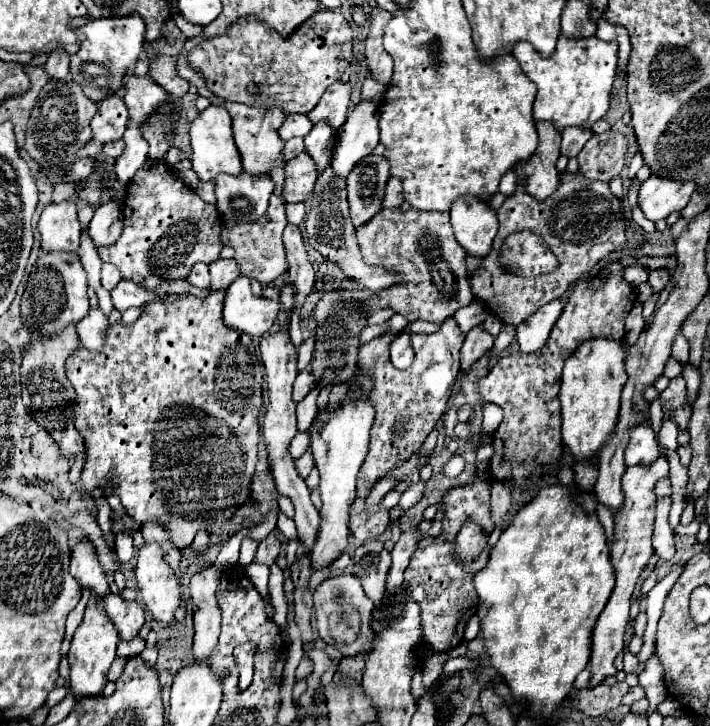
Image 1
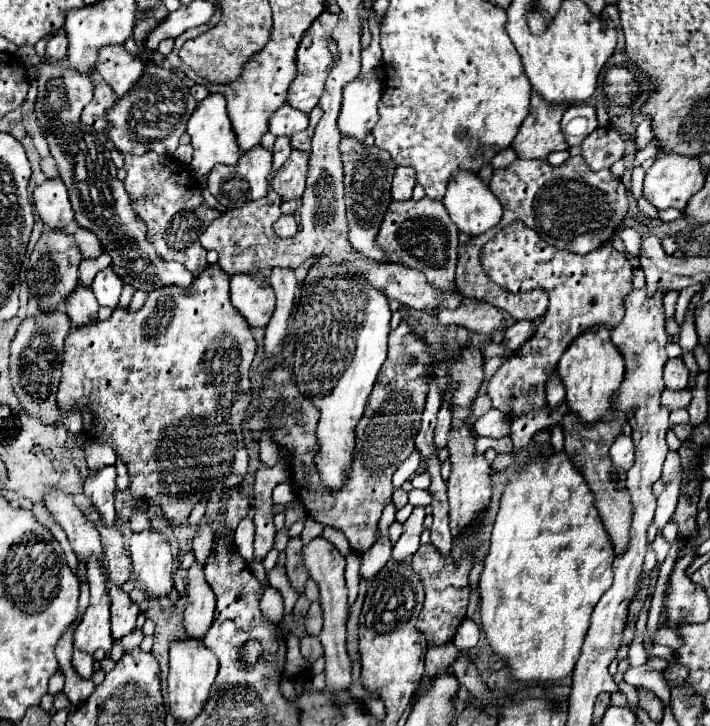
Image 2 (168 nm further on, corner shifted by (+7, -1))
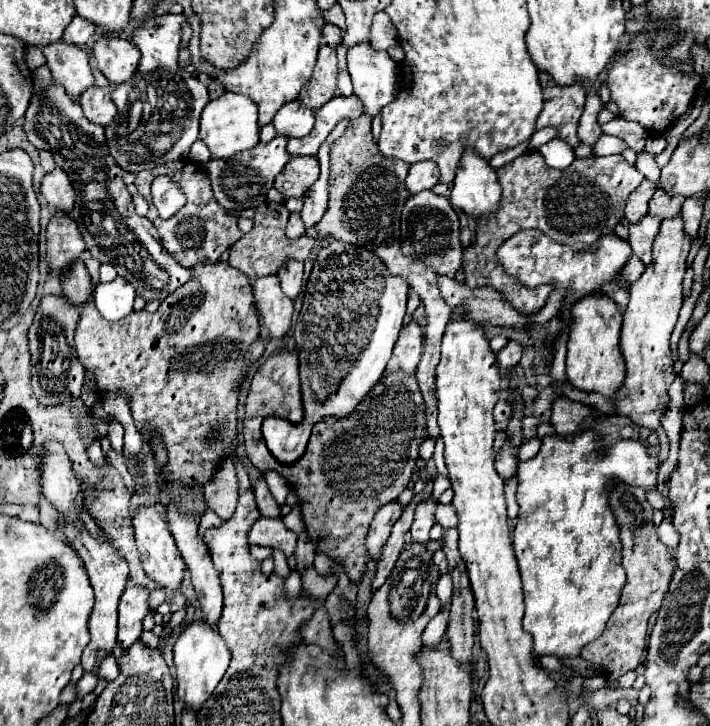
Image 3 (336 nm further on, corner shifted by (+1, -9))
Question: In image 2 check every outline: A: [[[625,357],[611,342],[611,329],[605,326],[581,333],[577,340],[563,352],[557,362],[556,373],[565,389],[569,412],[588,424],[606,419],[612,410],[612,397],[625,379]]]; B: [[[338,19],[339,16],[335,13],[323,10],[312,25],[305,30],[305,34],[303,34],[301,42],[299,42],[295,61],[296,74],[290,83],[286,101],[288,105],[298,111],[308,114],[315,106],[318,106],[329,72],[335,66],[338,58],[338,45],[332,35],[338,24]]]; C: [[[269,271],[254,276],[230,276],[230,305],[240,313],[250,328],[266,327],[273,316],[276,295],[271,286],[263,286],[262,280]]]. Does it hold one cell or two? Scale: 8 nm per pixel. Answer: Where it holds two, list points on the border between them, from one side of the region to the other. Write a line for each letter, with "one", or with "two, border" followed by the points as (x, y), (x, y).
A: one
B: one
C: one

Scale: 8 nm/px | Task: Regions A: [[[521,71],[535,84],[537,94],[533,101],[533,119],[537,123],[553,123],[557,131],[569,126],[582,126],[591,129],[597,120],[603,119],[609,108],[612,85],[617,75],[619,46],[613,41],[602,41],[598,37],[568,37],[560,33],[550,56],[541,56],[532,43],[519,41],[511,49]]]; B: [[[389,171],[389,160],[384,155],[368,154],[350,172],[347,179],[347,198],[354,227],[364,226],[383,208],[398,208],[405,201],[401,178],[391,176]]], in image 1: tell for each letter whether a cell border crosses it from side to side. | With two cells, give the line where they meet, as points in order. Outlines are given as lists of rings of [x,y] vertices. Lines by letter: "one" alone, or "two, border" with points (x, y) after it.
A: one
B: two, border (391, 176), (385, 185), (382, 201), (383, 207)

